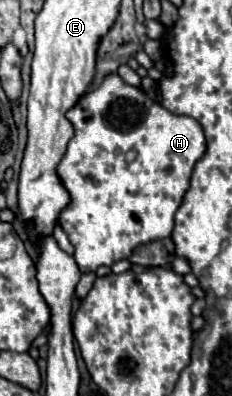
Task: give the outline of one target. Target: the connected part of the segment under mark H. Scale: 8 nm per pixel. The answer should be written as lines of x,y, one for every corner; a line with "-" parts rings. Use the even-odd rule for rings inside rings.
118,73
106,75
104,81
102,81
98,87
88,89
88,91
78,99
78,103
66,113
66,117
68,117
68,121
70,121
72,127
74,127
74,137
72,137
70,143
68,143
66,155
64,155
62,161
56,165
56,175
60,177
62,185
66,187
68,195
70,195
70,203
60,211
58,223
60,223
60,227
64,229
64,233
68,235
70,243
74,245
74,259
76,259
80,271
82,271
82,273
94,273
94,271
96,271
98,267
102,267
102,265
108,265
108,267
110,267
112,263
116,263
116,261
120,261
120,259
128,259
128,257
132,255
132,251
134,251
138,245
146,245
146,243
152,243
152,241
158,241
158,239
166,239
166,237
172,233
172,229
174,229
174,213
176,213
176,209
178,209
180,203
182,203
182,195
186,193
186,187
188,187
188,183
190,183
190,175
192,175
194,163
196,163
196,161
204,155
204,151
206,151
206,137
204,137
204,131
202,131
202,127
200,127
200,123
198,123
196,119
186,117
186,115
174,115
174,113
166,111
160,103
152,101
140,87
134,87
134,85
124,83
124,81
120,79
-
132,147
138,151
138,157
136,157
132,163
128,163
128,161
124,159
124,155
126,155
126,151
132,149

